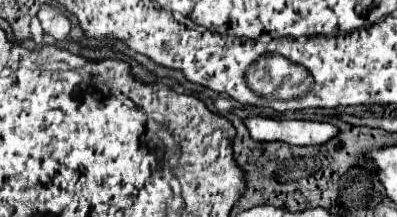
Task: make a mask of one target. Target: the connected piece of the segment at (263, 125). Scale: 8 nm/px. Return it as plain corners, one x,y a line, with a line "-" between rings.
270,117
244,119
252,139
256,141
284,141
288,145
322,145
336,137
332,123
320,121
276,121

